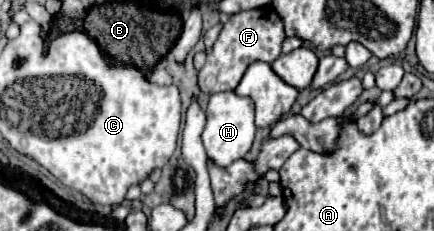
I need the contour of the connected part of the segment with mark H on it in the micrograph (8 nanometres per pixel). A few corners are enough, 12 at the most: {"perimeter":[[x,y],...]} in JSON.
{"perimeter":[[236,92],[210,96],[202,142],[218,166],[244,158],[254,108]]}

